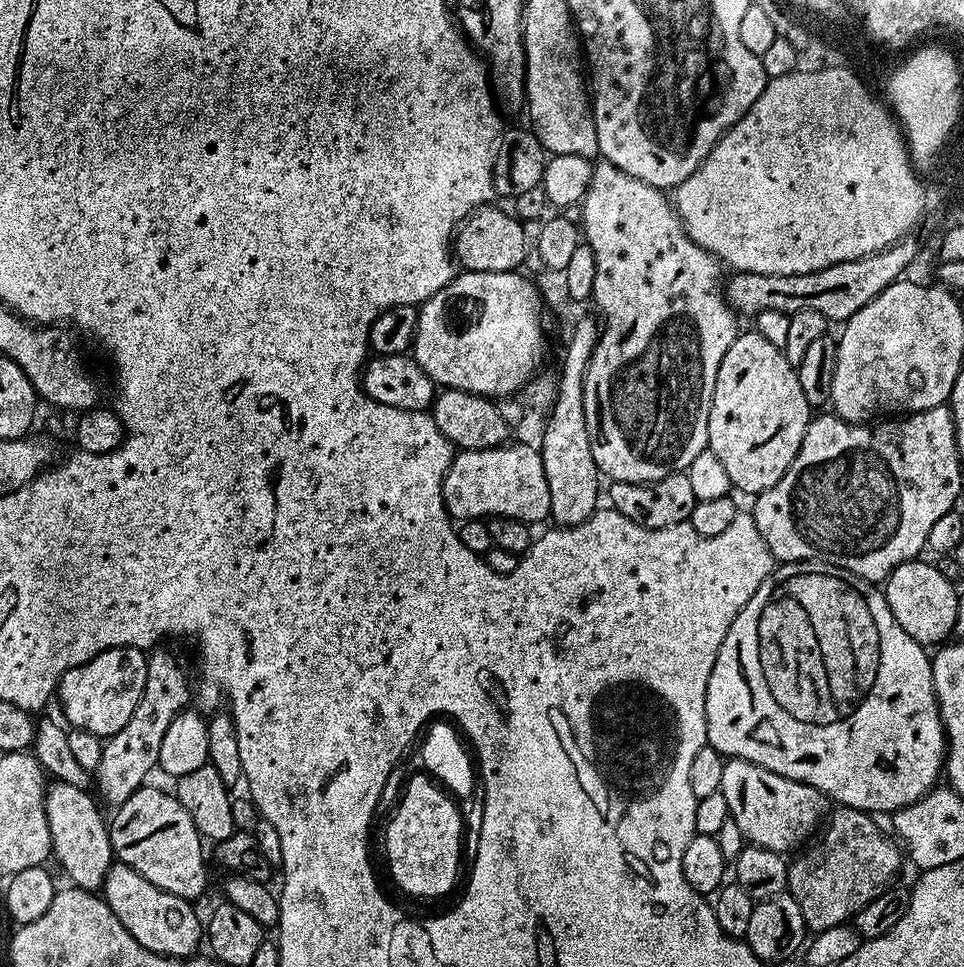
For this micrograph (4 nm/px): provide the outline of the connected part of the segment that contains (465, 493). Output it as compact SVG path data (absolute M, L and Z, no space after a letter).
M509 443L494 449L470 449L457 451L452 458L452 465L442 486L444 508L453 521L484 520L499 518L502 520L521 520L529 526L536 526L539 520L549 519L550 486L546 486L546 470L542 466L542 458L535 447L528 444Z

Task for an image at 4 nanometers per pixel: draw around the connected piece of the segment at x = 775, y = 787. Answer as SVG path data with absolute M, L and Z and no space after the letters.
M725 759L719 791L722 798L726 798L730 819L736 823L738 830L742 830L745 841L781 854L788 854L795 844L803 845L803 840L812 831L817 831L816 823L820 819L821 823L826 816L825 793L745 760Z

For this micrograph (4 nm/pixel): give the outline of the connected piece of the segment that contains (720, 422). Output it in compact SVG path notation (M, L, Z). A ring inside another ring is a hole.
M755 330L741 331L730 350L726 350L722 366L718 366L708 423L707 449L712 451L726 468L731 487L759 494L774 486L774 482L778 482L778 478L786 474L790 462L794 462L798 446L802 446L809 419L810 409L806 394L802 394L802 386L798 382L794 365L786 359L781 349L770 346L770 342L762 338L762 334Z

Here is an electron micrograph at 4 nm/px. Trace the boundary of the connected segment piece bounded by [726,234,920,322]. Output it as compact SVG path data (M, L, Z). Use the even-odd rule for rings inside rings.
M915 235L903 236L895 243L850 262L838 262L810 274L754 274L753 272L736 272L726 280L726 299L732 311L741 317L754 318L762 310L778 310L789 314L798 310L818 310L830 322L843 322L858 314L866 302L878 298L882 290L905 275L904 272L916 260L920 244Z

